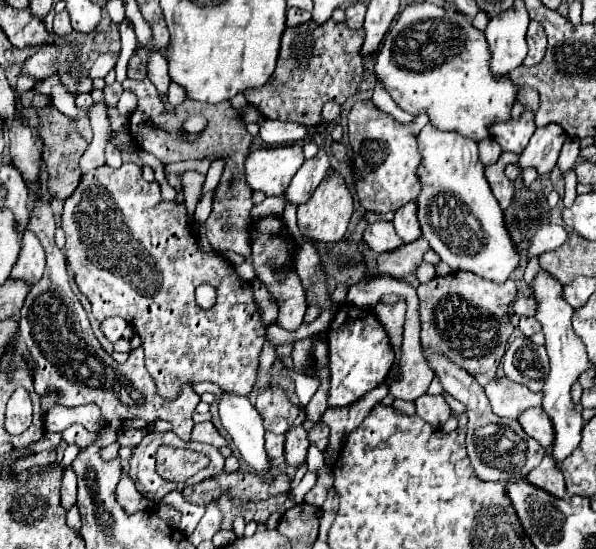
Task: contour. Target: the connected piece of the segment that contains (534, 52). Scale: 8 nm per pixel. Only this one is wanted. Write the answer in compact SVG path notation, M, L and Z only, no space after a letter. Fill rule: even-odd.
M530 21L530 27L528 27L528 33L526 33L526 41L528 41L528 55L524 59L524 65L532 67L532 65L542 61L544 51L546 51L546 33L544 33L544 27L538 21ZM540 31L542 31L544 39L540 37Z

